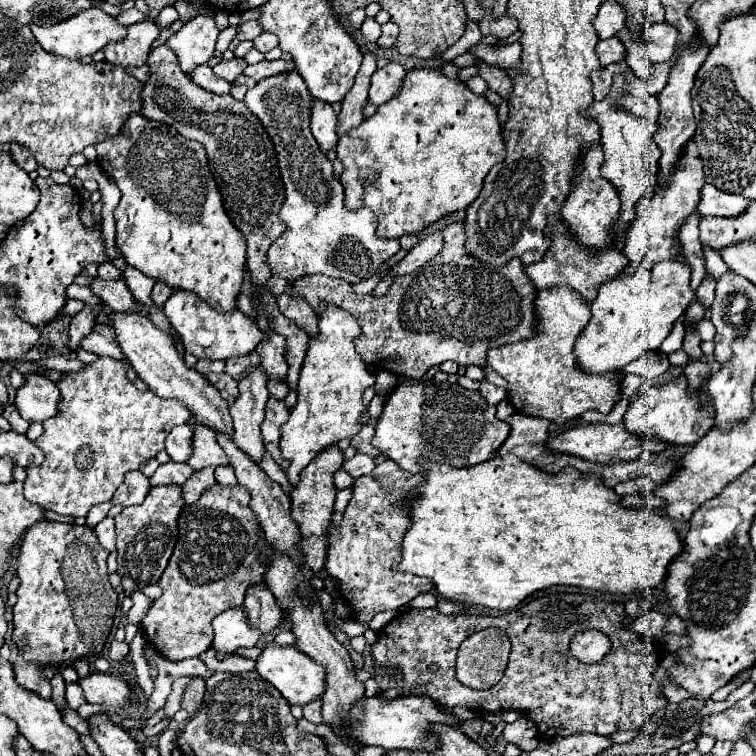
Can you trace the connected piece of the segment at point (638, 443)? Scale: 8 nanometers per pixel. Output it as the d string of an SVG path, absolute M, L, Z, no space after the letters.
M587 424L587 426L569 428L569 430L557 434L555 438L549 438L547 448L553 450L553 452L561 452L561 454L577 456L577 458L583 458L583 460L589 460L589 462L599 462L599 464L611 466L611 462L635 460L643 452L661 452L669 446L659 442L659 438L641 440L641 438L633 436L631 432L627 432L623 424Z

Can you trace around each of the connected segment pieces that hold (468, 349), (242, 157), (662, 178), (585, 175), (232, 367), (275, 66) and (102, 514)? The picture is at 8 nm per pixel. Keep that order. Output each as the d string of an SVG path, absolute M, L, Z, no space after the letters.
M465 222L443 230L441 252L407 276L395 276L385 296L357 294L353 284L329 276L307 276L291 284L291 296L307 300L321 316L327 306L337 306L361 324L359 356L395 376L421 380L431 366L453 360L459 366L485 366L489 348L513 344L533 336L535 286L523 272L519 258L503 266L479 262L465 250Z
M165 44L151 50L147 66L149 66L149 80L143 82L141 114L153 120L171 124L185 138L197 140L205 146L209 168L223 196L225 210L231 222L241 230L241 234L247 240L247 268L251 272L251 282L255 284L255 290L261 292L259 296L269 316L269 326L275 332L287 336L287 362L289 362L287 384L289 388L295 390L297 380L299 380L301 362L309 346L309 336L303 330L299 330L295 322L291 322L277 310L275 298L265 290L265 282L271 276L265 252L271 246L271 242L283 232L283 222L279 220L277 214L279 214L279 208L285 196L271 138L263 130L257 116L253 116L243 102L233 100L229 94L227 96L211 94L199 88L193 80L185 78L185 74L179 70L175 54Z
M701 48L697 52L691 50L681 50L677 56L677 62L671 70L671 78L667 86L659 94L659 118L657 118L657 132L655 132L655 142L661 148L661 160L659 160L659 178L657 178L657 188L667 184L667 178L675 172L675 166L679 164L679 158L683 156L683 148L687 142L695 136L695 114L691 108L691 88L695 74L699 66L703 64L707 56L707 50Z
M595 142L581 156L579 174L573 178L571 194L567 196L567 200L561 206L561 218L573 230L577 240L587 248L605 248L605 246L613 244L613 236L611 236L609 228L615 224L619 210L621 210L619 192L607 180L601 178L601 174L599 174L601 166L603 166L603 148L601 148L601 142Z
M253 352L253 354L247 354L247 356L239 356L239 358L229 358L227 360L227 366L225 366L225 372L231 374L235 380L241 378L241 374L245 372L247 366L255 366L259 362L259 354Z
M283 58L281 60L273 60L273 62L261 60L257 64L249 64L243 70L243 74L251 76L255 82L259 82L259 80L263 80L267 76L273 76L273 74L279 74L279 72L287 72L287 70L293 70L293 68L295 68L295 64L293 62L285 62Z
M107 501L98 505L93 506L87 514L87 526L95 528L97 522L102 521L108 514L112 507L111 501Z

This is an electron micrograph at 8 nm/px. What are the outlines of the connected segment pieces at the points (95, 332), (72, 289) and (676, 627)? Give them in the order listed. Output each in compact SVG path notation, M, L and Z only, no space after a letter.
M95 324L91 334L87 334L87 338L83 338L81 348L89 350L89 352L95 352L99 356L123 358L123 352L119 350L119 344L115 342L113 328L109 328L107 324Z
M71 284L71 286L67 288L67 298L75 298L75 300L81 300L81 302L89 302L93 308L95 308L95 304L99 302L99 298L91 292L91 288L87 288L87 286L77 286L77 284Z
M671 614L669 616L669 632L673 632L673 634L681 634L681 636L685 636L687 634L687 622L683 620L683 618L679 618L677 614Z

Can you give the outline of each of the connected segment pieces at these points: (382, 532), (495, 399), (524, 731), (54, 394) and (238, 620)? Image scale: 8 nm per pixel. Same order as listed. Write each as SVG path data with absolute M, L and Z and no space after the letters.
M385 460L375 470L353 484L353 496L345 508L339 528L329 526L329 548L325 570L339 580L345 602L353 604L353 614L359 624L369 624L383 610L397 610L411 598L429 592L429 578L399 574L393 566L401 560L401 540L409 528L409 512L405 500L415 496L423 484L421 474L407 474L393 460Z
M481 380L479 384L481 384L481 386L479 386L479 392L483 394L483 398L485 398L491 406L497 406L501 400L507 398L507 392L505 392L503 388L499 388L499 386L495 386L495 384L487 382L487 380Z
M521 716L517 722L513 724L505 724L503 730L503 738L511 744L515 744L517 748L521 748L523 752L531 752L535 750L535 746L539 744L539 734L537 734L537 726L535 722L531 722L531 718Z
M27 372L23 386L15 392L15 406L27 422L43 422L57 414L59 398L59 390L49 378Z
M243 606L235 610L225 610L223 614L215 616L213 630L215 630L215 638L211 646L223 654L235 652L237 648L245 648L245 646L255 646L261 638L261 632L249 624Z

